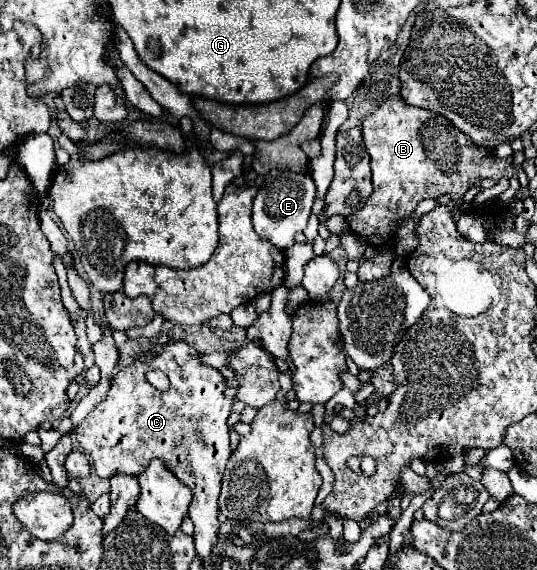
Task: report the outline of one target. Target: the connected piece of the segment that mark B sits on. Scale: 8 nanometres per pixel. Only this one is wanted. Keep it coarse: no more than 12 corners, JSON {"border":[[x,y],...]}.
{"border":[[398,95],[364,119],[374,191],[346,221],[374,247],[422,199],[514,175]]}

